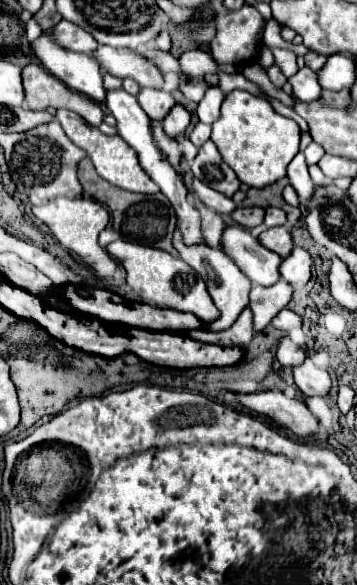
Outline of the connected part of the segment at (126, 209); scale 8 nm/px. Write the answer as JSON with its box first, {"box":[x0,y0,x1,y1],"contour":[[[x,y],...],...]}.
{"box":[79,157,175,255],"contour":[[[85,157],[79,163],[79,181],[83,185],[83,191],[93,197],[95,201],[103,203],[105,207],[109,207],[111,213],[111,229],[115,233],[121,235],[121,239],[125,241],[133,241],[139,245],[149,245],[149,247],[157,247],[163,251],[169,251],[171,255],[175,255],[175,247],[171,245],[171,235],[175,229],[175,211],[169,203],[169,199],[165,199],[165,195],[155,193],[155,195],[137,195],[125,189],[117,189],[115,185],[107,183],[105,179],[101,179],[91,163],[89,157]]]}

